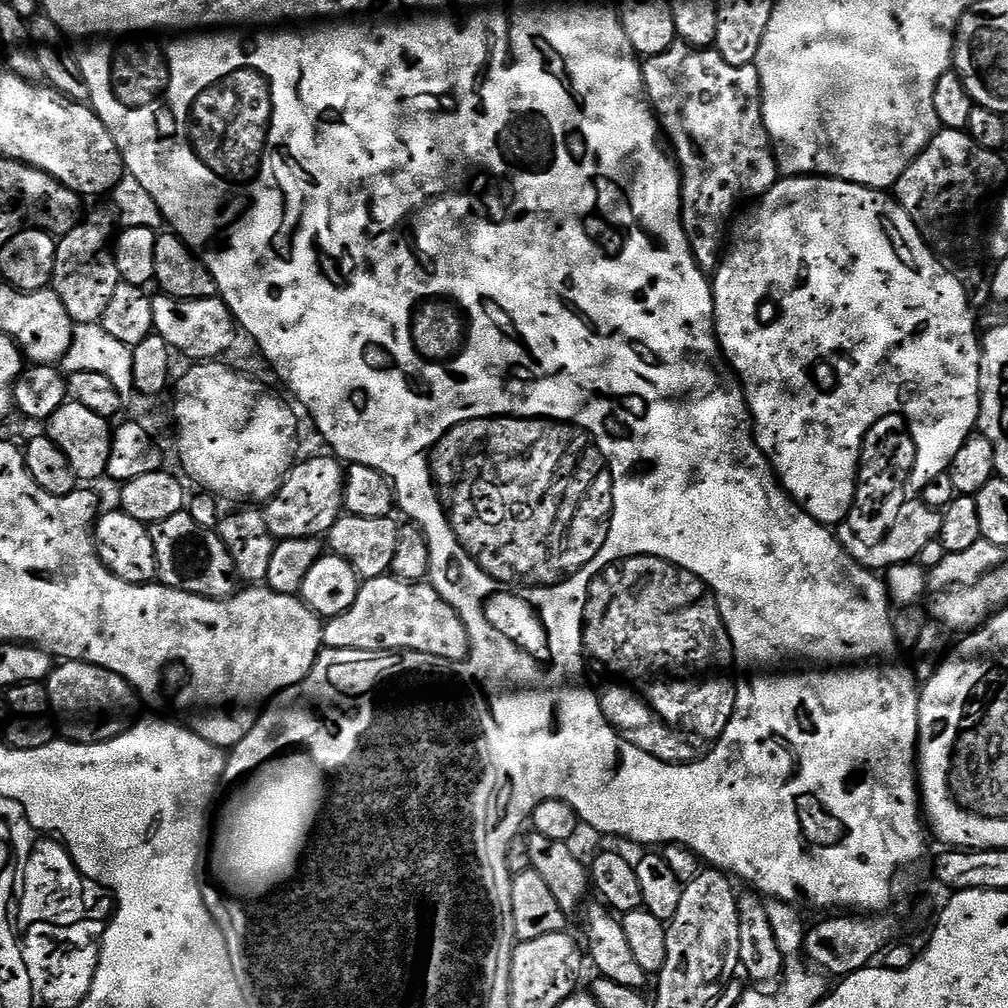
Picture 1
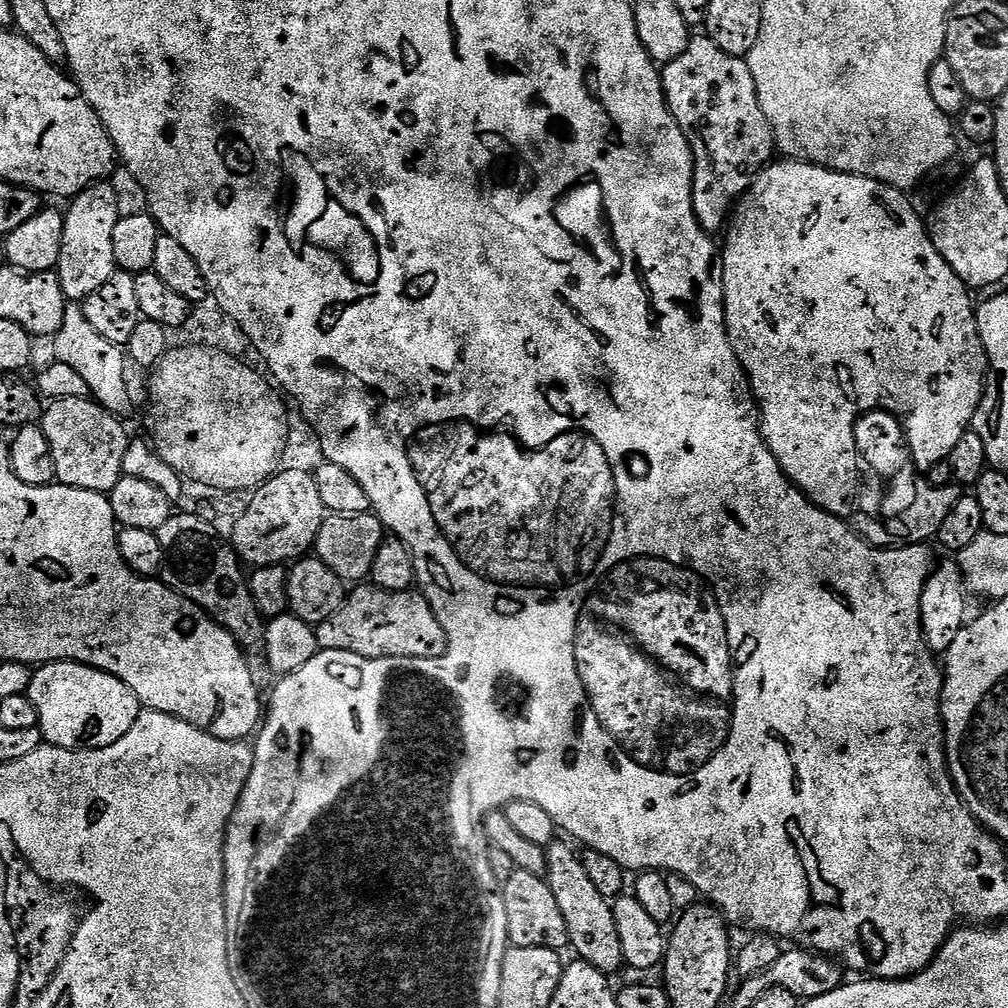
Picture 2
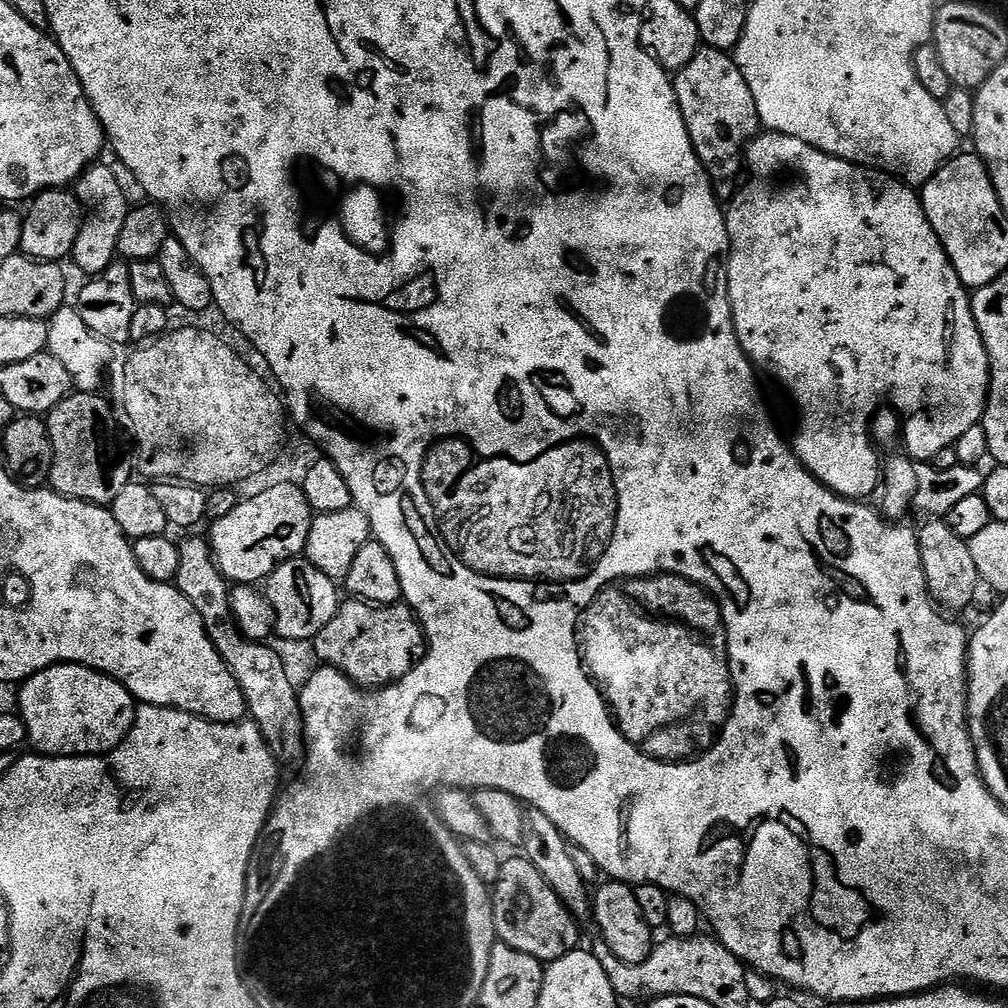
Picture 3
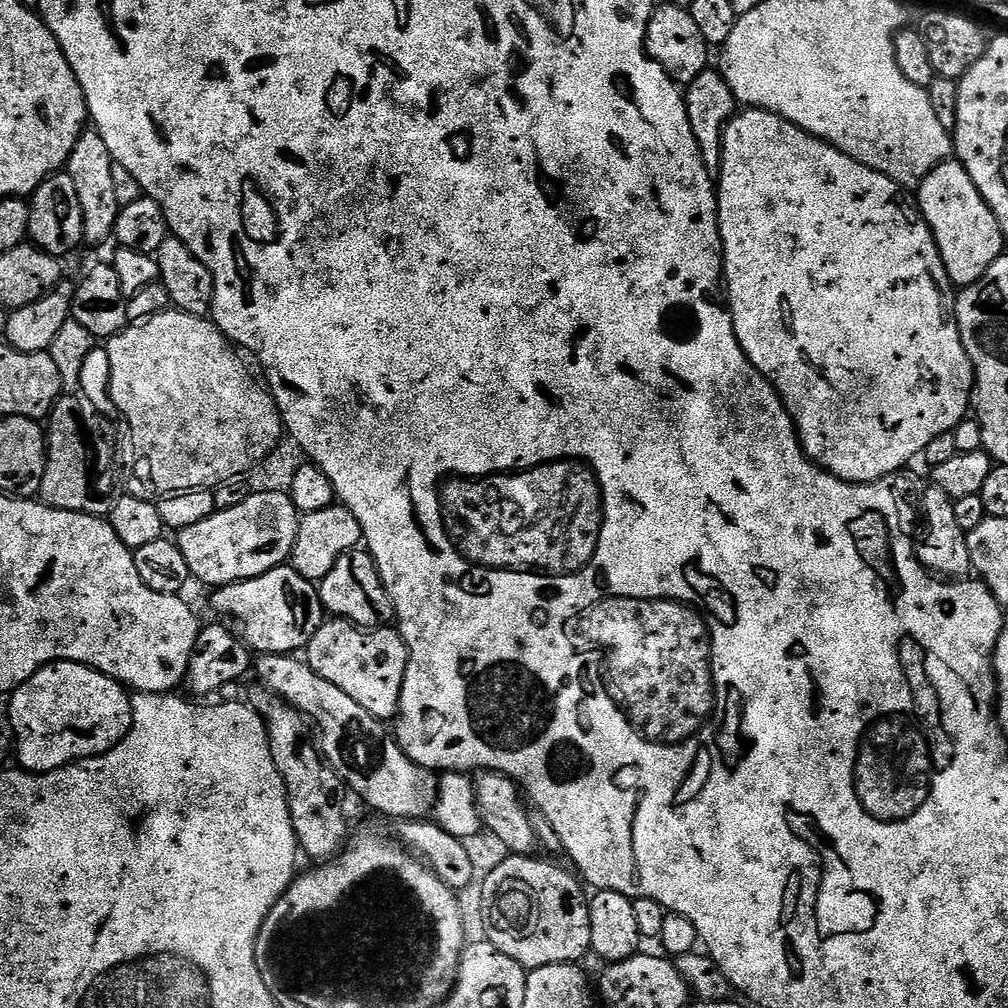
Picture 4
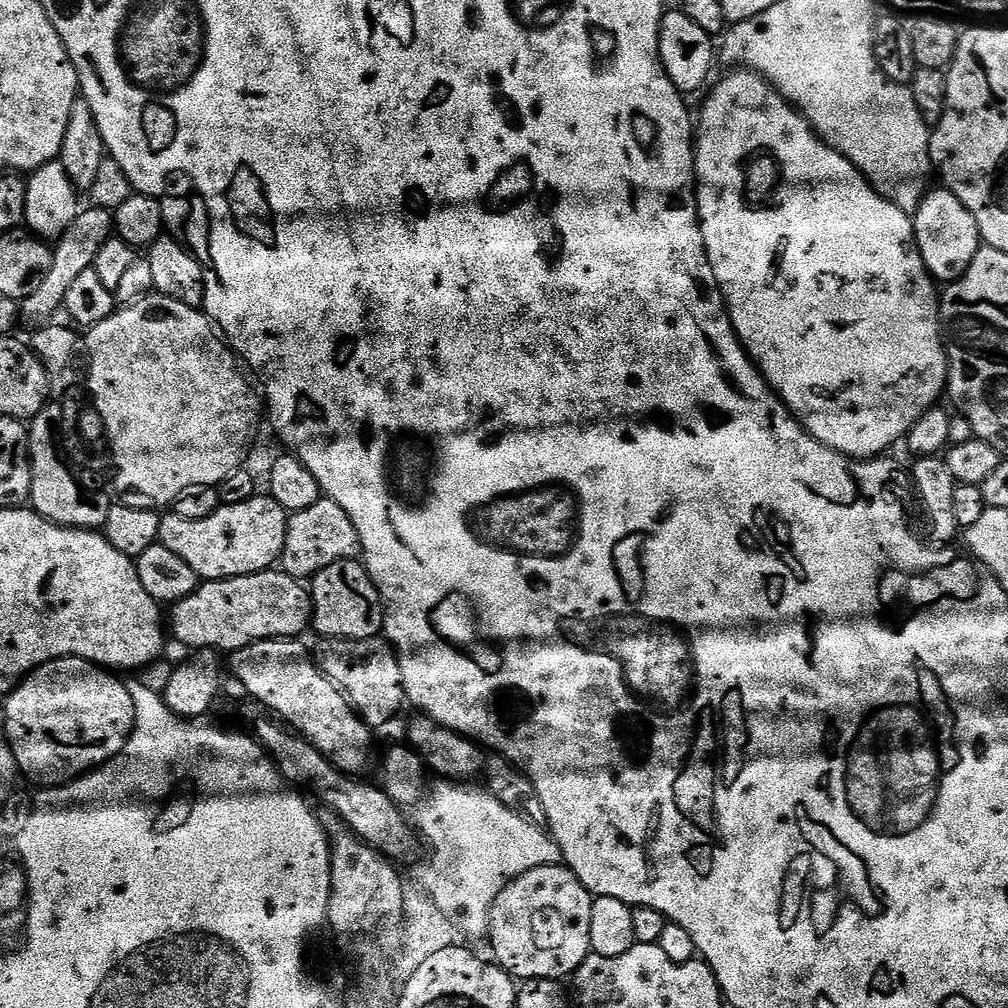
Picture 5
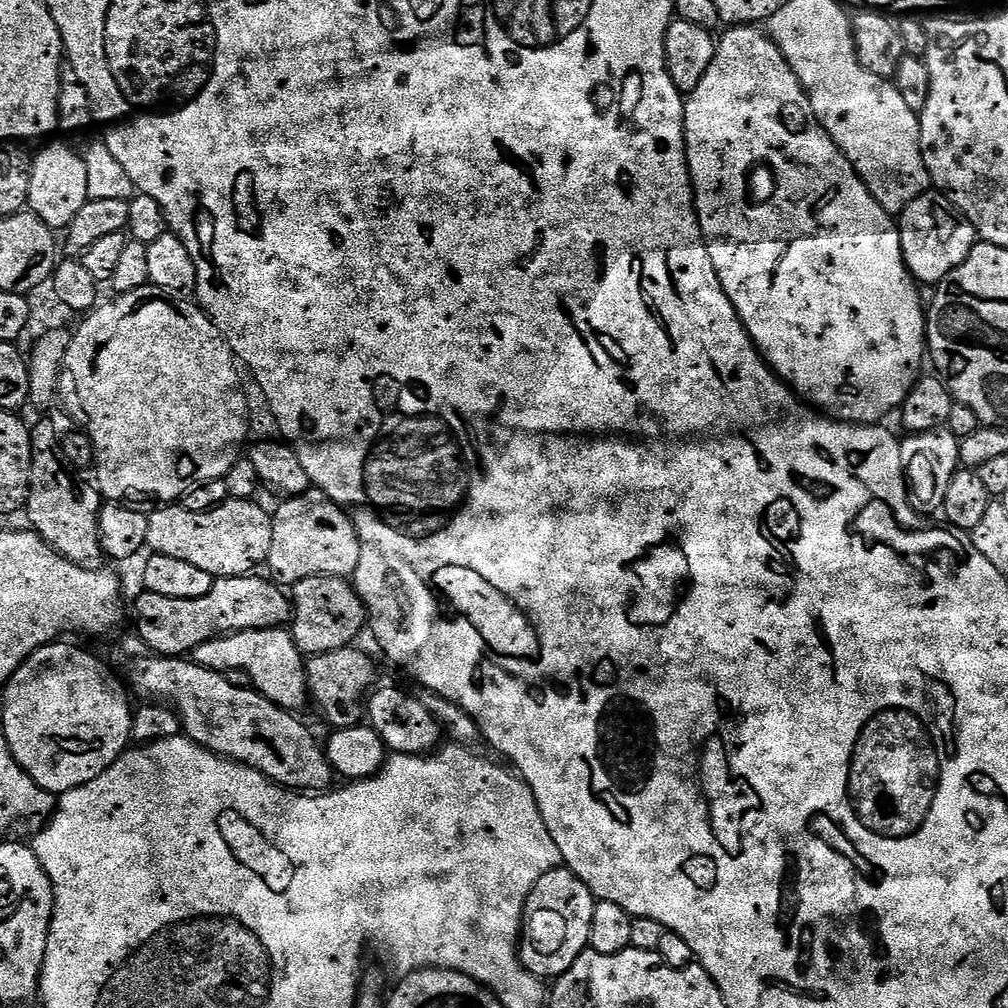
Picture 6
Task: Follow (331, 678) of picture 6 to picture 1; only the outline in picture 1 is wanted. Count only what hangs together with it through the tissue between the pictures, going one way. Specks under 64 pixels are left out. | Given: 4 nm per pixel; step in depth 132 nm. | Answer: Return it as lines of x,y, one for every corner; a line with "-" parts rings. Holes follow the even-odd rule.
379,576
373,580
363,581
358,590
358,598
354,598
354,606
332,620
324,620
324,648
334,650
358,650
359,652
421,652
434,654
434,658
447,660
466,660
468,658
468,635
462,618
427,582
407,584
395,576

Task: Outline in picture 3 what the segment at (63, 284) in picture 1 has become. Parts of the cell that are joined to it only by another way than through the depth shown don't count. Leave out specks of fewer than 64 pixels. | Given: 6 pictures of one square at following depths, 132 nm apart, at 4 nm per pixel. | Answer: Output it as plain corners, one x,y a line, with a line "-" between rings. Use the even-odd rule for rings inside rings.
97,162
85,170
84,175
76,181
75,191
82,197
86,211
80,222
80,233
76,245
72,247
71,259
85,272
85,277
101,276
117,259
118,234
122,234
122,222
126,222
130,206
122,186
118,186
116,168
107,168
104,162

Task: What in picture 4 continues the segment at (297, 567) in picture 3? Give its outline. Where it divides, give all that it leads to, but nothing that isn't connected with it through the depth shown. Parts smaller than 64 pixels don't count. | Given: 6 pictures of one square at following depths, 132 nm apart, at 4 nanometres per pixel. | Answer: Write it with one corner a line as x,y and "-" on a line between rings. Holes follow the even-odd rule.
281,566
261,576
240,580
236,584
225,584
213,592
216,593
212,596
212,608
220,615
217,617
231,621
238,629
240,639
256,654
286,656
307,649
310,638
318,634
326,619
324,604
320,601
319,587
313,581
302,578
302,574
298,574
291,566

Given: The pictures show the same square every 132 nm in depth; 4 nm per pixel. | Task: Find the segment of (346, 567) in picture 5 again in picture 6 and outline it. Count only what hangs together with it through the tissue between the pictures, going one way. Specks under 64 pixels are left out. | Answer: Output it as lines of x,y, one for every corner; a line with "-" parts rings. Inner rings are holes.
319,576
306,578
291,585
290,599
294,615
290,621
290,631
298,650
305,657
326,654
330,650
342,650
357,643
356,635
365,631
369,623
368,609
356,592
351,579
342,576

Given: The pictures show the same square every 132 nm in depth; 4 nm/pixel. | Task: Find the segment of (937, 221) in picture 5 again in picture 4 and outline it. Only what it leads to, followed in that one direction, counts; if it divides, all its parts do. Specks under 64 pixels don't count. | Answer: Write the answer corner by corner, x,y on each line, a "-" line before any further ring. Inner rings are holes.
949,158
930,170
930,174
919,181
918,188
920,213
938,242
946,274
952,279
953,285
967,286
978,282
978,278
982,278
982,274
994,266
997,258
1005,255
1006,234
994,210
990,210
986,198
982,198
978,186
974,184
974,178
970,178
959,160

